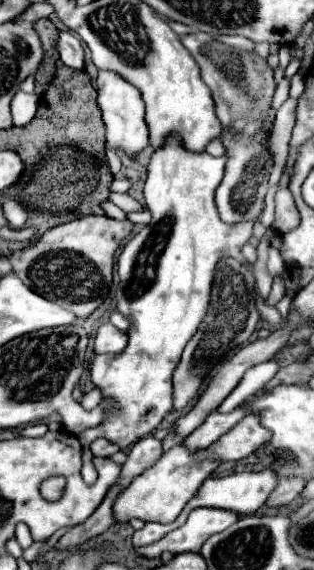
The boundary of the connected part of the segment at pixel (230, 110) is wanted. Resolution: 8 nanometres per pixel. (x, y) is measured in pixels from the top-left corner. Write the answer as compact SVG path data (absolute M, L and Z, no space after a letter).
M196 33L196 35L184 35L180 37L180 41L198 63L202 81L210 87L214 95L216 113L226 131L222 141L226 145L228 163L226 163L226 175L220 187L216 189L218 213L226 223L258 219L264 207L264 195L268 191L268 175L272 161L270 161L270 153L262 149L266 131L256 141L252 141L252 133L260 129L260 123L270 109L270 101L276 89L272 69L266 65L264 59L252 53L254 43L248 41L246 37Z

